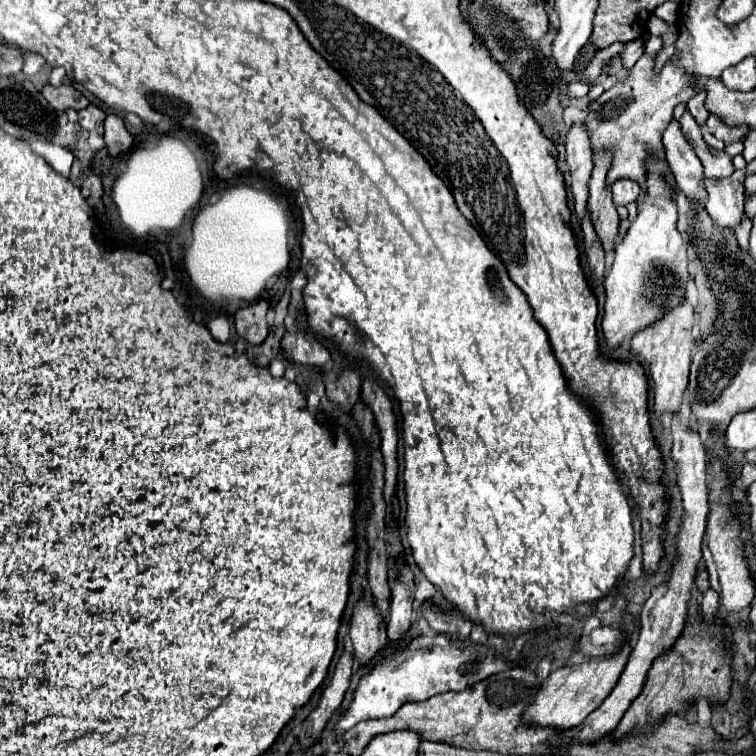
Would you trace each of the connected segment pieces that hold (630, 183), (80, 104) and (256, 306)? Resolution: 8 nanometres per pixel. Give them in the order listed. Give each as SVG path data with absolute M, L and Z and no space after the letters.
M618 179L618 183L612 185L612 193L614 193L616 205L628 205L638 199L640 185L634 179Z
M50 83L42 87L44 99L56 109L56 111L66 111L66 109L86 109L90 101L70 83L62 83L60 87L52 87Z
M258 301L248 307L242 307L236 313L236 331L240 337L244 337L252 345L260 345L268 335L268 323L266 323L266 311L268 303Z

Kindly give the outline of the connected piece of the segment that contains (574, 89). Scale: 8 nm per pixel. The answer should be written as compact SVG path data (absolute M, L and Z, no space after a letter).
M605 76L600 77L598 80L594 81L594 82L590 82L588 84L587 81L585 80L580 80L577 82L572 82L569 84L568 86L568 95L571 97L583 97L585 95L588 94L589 89L596 85L597 83L599 83L602 78L604 78Z

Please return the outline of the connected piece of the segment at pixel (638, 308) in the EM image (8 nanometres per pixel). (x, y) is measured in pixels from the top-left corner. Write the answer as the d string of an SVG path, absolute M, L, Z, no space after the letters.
M648 159L648 193L640 199L640 213L630 225L626 237L616 247L616 257L610 275L606 277L606 305L604 305L604 317L602 317L602 333L608 347L618 347L626 335L634 335L640 329L648 327L656 319L662 317L664 311L674 307L676 303L682 303L684 287L688 281L688 257L686 257L686 241L676 229L676 205L672 203L674 189L668 189L664 183L664 171L668 169L666 161L660 159Z

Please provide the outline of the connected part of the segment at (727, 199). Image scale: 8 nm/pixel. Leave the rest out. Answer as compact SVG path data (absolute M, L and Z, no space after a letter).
M734 171L726 179L706 179L704 177L704 191L708 195L706 199L706 211L716 221L716 225L734 227L742 221L744 215L744 179L746 171Z

